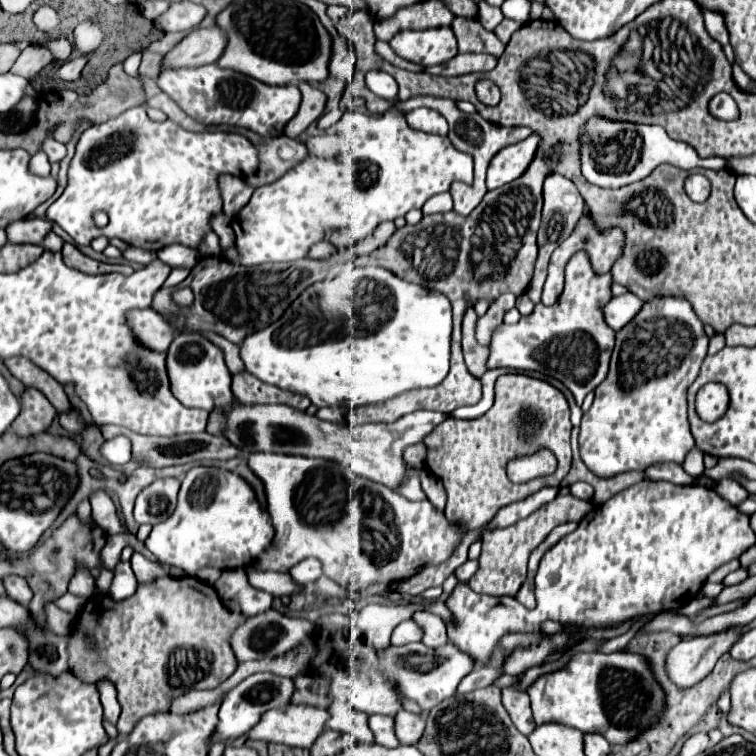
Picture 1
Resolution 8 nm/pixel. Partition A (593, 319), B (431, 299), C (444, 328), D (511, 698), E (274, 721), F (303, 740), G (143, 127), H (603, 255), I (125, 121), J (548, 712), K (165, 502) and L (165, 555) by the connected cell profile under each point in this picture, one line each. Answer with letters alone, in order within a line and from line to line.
A
B C
D
E F
G I
H
J
K
L

